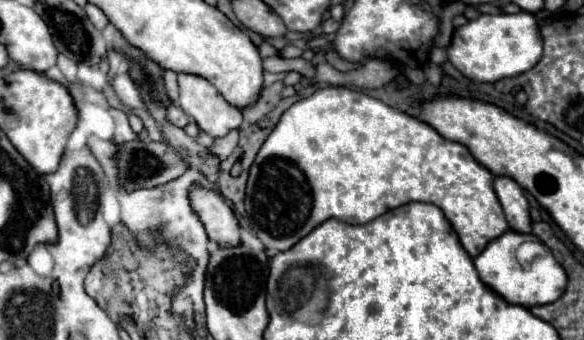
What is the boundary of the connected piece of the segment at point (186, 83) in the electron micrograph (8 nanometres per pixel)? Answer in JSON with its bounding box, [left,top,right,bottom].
[178,74,242,138]

